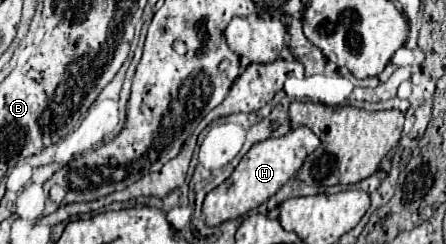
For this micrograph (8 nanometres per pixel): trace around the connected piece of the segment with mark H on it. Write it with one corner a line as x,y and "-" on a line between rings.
309,127
291,129
283,137
271,137
255,143
239,161
229,179
207,193
203,201
203,219
209,227
221,225
223,221
243,217
247,211
257,209
269,197
273,197
303,165
305,157
319,147
319,137

